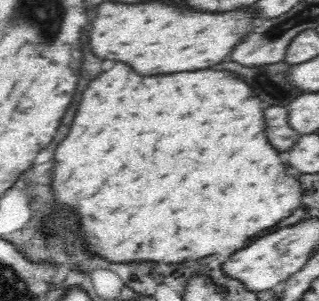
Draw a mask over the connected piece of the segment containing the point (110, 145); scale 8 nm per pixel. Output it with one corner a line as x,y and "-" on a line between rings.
116,62
110,70
100,74
90,82
80,110
74,118
74,126
64,142
56,150
56,168
54,168
54,190
62,204
74,208
80,218
80,224
88,236
88,242
110,260
158,260
158,262
182,262
186,258
210,257
218,253
220,258
228,258
255,240
263,237
262,230
274,226
276,222
288,218
300,208
303,188
296,176
290,176
290,166
282,162
280,152
268,140
268,122
266,106
254,92
254,88
232,70
196,70
196,72
178,72
178,74
156,74
142,76
130,64

